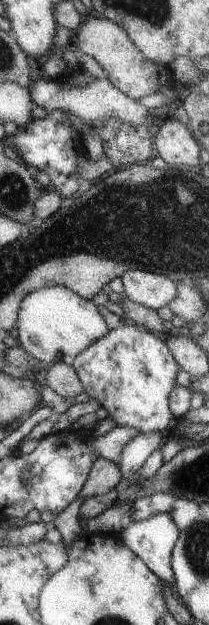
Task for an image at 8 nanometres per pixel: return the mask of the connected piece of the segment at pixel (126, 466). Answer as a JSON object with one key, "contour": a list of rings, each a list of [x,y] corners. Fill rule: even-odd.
{"contour":[[[157,431],[140,432],[127,441],[127,445],[121,451],[119,470],[123,477],[133,477],[137,471],[142,469],[145,461],[153,451],[163,447],[166,434]]]}

